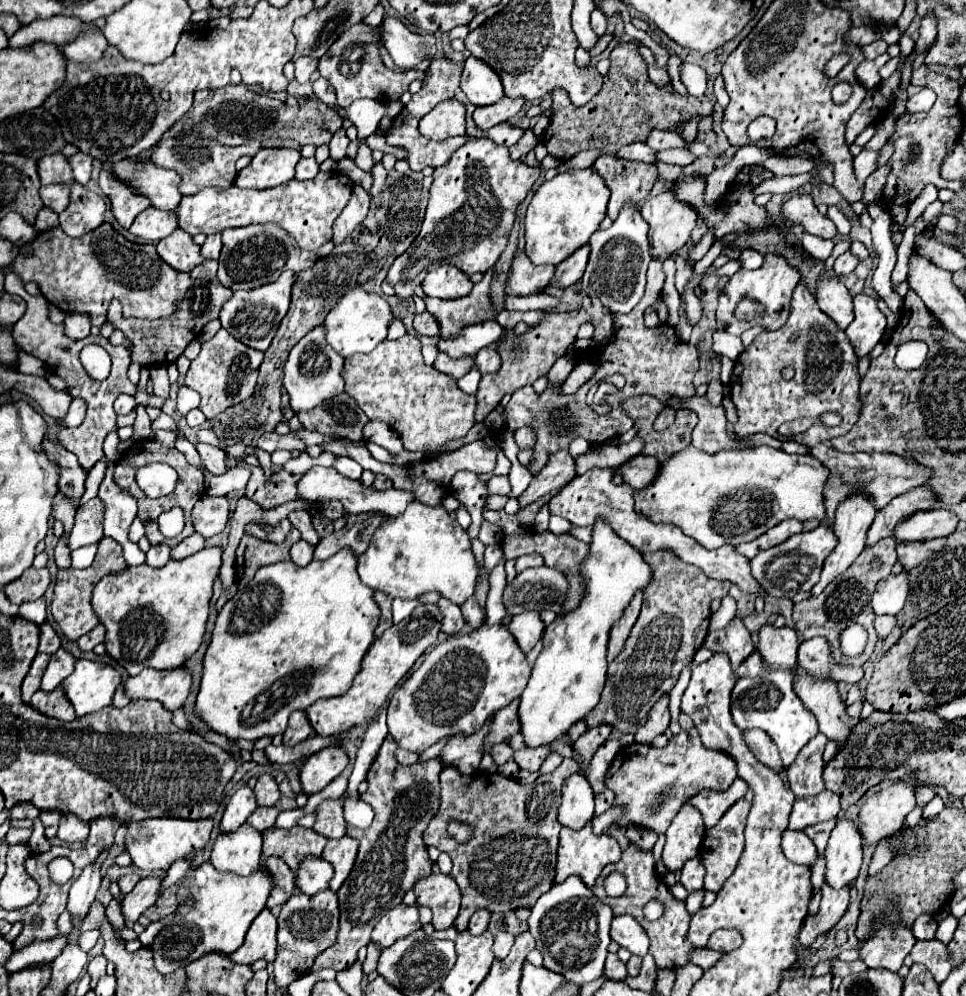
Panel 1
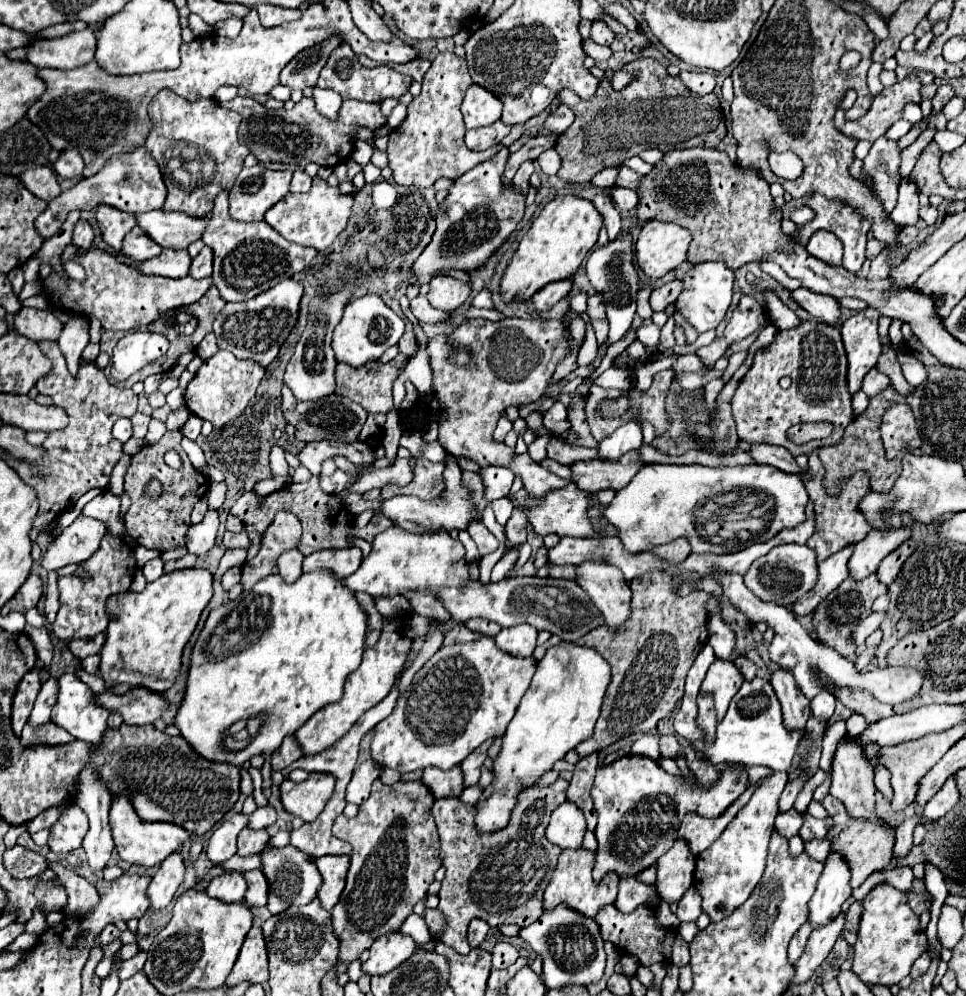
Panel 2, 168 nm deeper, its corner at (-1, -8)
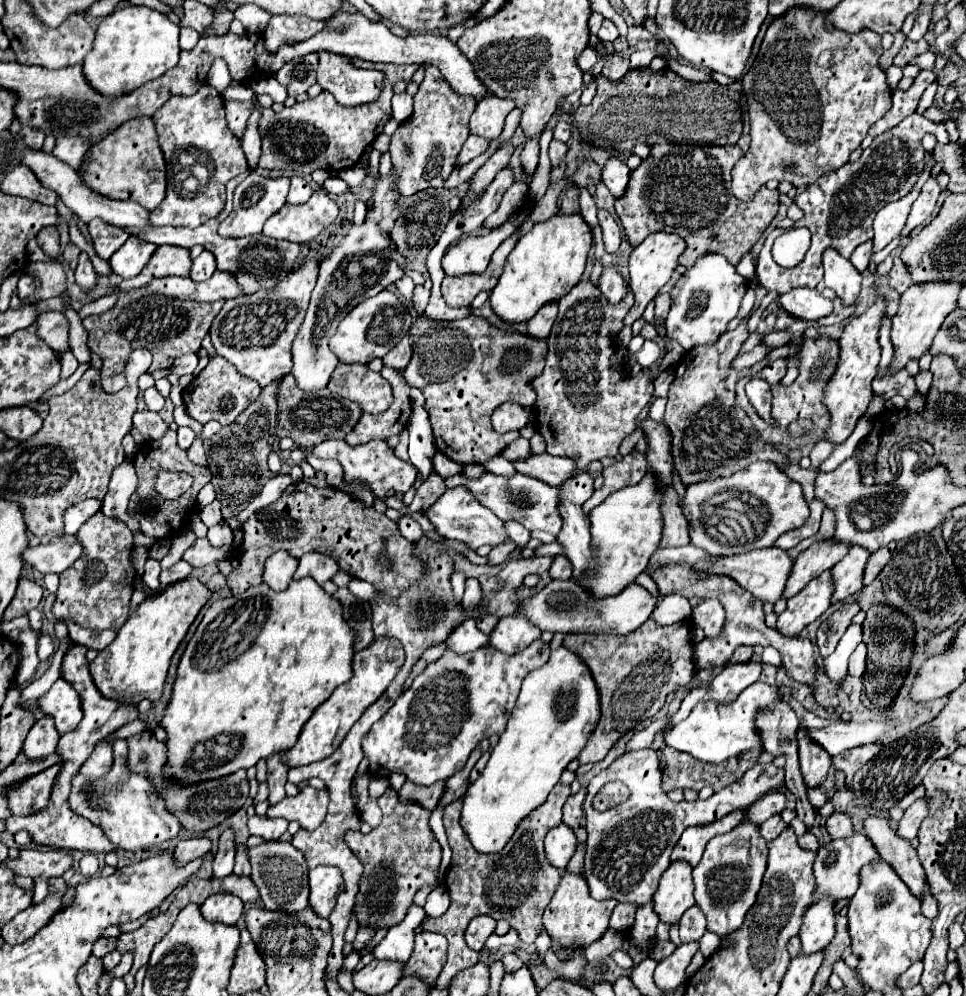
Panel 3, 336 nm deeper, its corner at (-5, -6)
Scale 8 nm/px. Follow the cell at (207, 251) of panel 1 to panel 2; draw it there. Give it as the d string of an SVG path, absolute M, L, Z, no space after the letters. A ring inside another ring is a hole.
M204 246L202 252L192 260L190 276L200 280L200 278L208 278L210 274L212 274L212 250L208 246Z

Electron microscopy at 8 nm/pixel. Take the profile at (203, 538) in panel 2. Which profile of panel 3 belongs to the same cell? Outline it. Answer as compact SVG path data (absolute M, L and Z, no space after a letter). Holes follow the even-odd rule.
M198 538L182 556L186 562L190 562L192 566L206 566L214 560L226 560L228 558L228 550L216 550L214 546L210 546L208 538Z

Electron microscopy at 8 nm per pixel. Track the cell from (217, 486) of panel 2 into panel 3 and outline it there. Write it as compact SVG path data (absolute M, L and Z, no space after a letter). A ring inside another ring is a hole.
M214 500L212 504L204 506L204 508L200 510L200 520L202 520L206 526L214 526L214 524L218 524L218 522L222 520L222 512L220 512L220 508L222 508L222 502L220 502L220 500Z

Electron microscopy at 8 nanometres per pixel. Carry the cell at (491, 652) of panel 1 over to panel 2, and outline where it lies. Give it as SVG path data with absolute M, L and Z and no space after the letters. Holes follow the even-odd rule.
M480 638L466 644L442 646L412 678L408 690L398 698L394 712L376 726L370 756L376 764L388 766L398 772L424 770L426 766L436 766L440 770L450 770L460 764L470 752L474 752L482 742L494 736L502 736L508 722L514 718L516 708L526 694L530 680L536 672L536 658L516 658L502 652L492 638Z

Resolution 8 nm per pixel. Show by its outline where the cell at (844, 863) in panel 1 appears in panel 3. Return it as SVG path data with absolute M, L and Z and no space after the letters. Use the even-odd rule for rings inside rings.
M824 896L816 900L804 914L802 928L798 934L802 940L802 952L810 954L826 948L834 938L834 932L836 932L836 902L830 900L830 896Z

